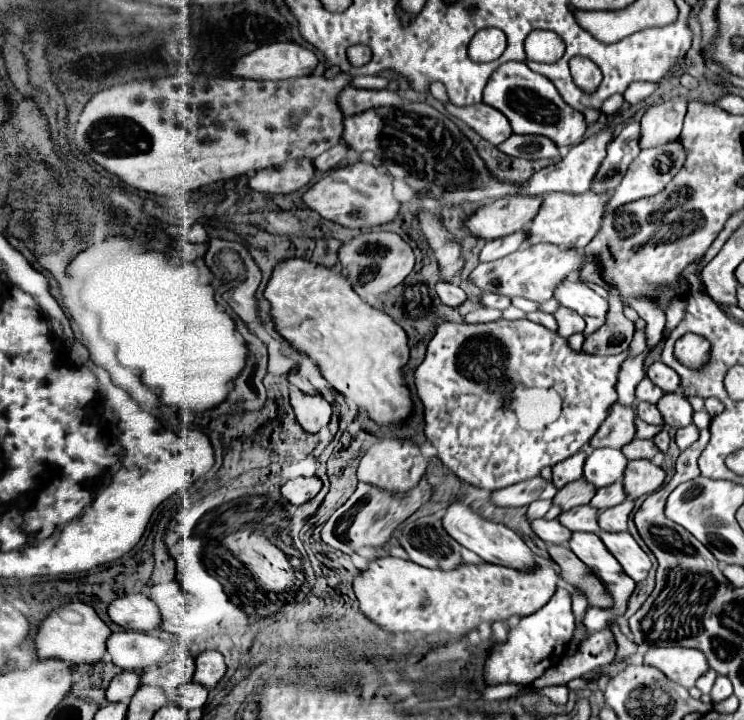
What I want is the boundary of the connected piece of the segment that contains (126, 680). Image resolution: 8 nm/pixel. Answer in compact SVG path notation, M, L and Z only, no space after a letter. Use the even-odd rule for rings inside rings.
M122 672L122 674L114 676L114 680L110 682L110 686L106 690L106 698L108 698L108 702L130 700L132 694L138 690L138 686L140 686L140 678L136 672Z

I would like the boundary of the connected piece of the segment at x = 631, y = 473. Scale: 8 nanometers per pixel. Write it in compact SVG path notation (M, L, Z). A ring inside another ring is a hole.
M650 460L628 462L624 474L624 490L630 498L640 498L644 494L656 492L666 480L666 472Z

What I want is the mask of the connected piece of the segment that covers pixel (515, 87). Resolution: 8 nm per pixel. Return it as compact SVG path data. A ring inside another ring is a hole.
M506 62L498 66L486 84L484 102L508 118L514 134L540 134L558 146L574 146L586 132L584 116L566 106L556 86L546 76L532 72L526 62Z

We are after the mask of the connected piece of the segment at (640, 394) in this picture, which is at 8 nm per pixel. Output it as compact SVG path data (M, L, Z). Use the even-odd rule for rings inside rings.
M644 376L644 380L636 386L636 398L642 400L642 402L656 404L662 396L664 396L664 392L662 392L658 386L654 386L654 384L650 382L650 378L646 378L646 376Z

